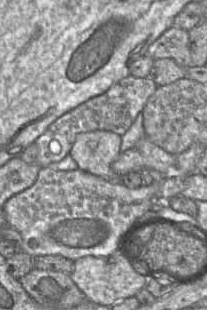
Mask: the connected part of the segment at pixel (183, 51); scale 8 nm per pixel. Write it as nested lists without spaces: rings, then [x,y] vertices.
[[[175,25],[171,26],[149,45],[146,55],[153,60],[171,58],[184,68],[191,67],[188,31]]]

